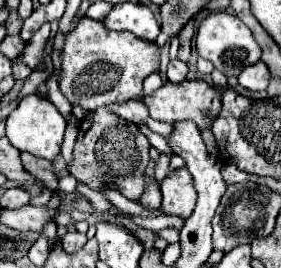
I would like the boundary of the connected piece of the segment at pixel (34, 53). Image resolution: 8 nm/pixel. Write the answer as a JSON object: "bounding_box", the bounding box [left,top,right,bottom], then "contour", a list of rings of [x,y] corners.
{"bounding_box":[17,23,51,69],"contour":[[[51,23],[41,25],[41,29],[31,37],[31,41],[27,41],[25,51],[17,57],[17,61],[23,61],[25,65],[29,65],[31,69],[37,67],[37,63],[43,59],[43,45],[47,41],[47,37],[51,35]]]}

